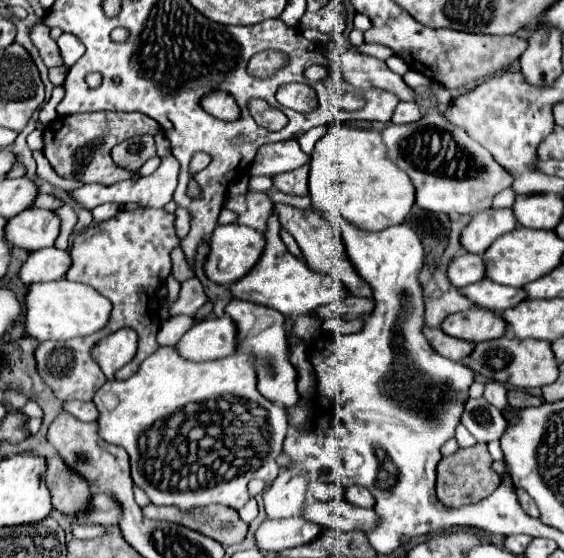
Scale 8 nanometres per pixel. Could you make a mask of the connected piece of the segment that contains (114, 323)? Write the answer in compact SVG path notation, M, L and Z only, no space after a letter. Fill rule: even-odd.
M164 209L120 211L108 221L86 227L76 235L68 249L72 265L66 279L94 287L112 303L112 313L108 319L110 333L122 327L132 327L140 335L140 351L128 365L116 371L118 381L134 375L140 363L160 347L156 343L156 333L160 329L156 317L156 303L160 303L160 299L156 293L170 275L170 251L180 245L174 221L174 213L166 213Z

